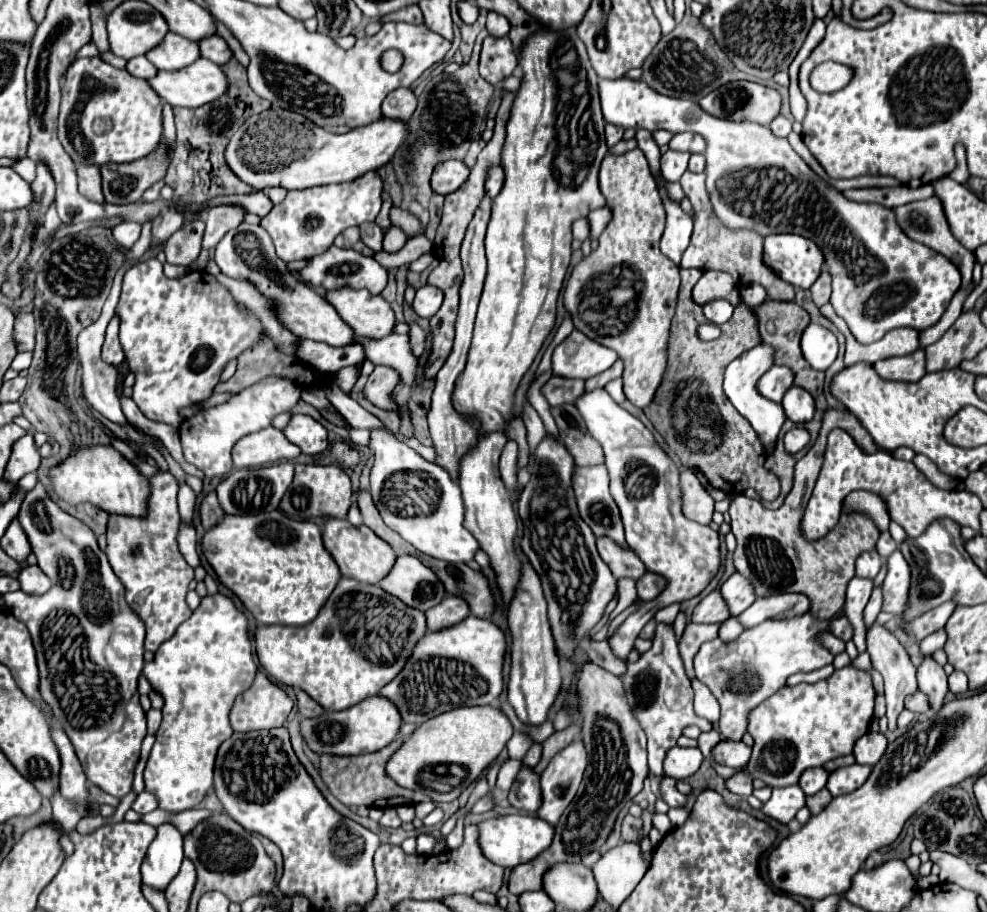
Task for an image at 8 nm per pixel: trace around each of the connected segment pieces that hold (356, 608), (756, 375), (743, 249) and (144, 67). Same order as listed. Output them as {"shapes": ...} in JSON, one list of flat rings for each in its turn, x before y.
{"shapes":[[[341,578,319,616,299,628,289,626,259,626,255,632,257,656,265,672,281,682,305,690,323,710,347,710,361,700,381,692,405,666,415,644,427,634,425,614,407,606,399,598,387,594,379,586,369,586,353,578]],[[765,344,753,346,751,350,747,350,745,354,741,354,739,358,735,358,735,360,727,366,725,382,723,382,723,390,725,390,727,398,729,398,731,404,739,410,739,414,743,414,743,416,749,420,749,424,751,424,753,430,757,432,759,440,763,442,765,450,769,450,769,448,775,444,777,434,779,434,779,430,781,430,781,426,783,426,783,422,785,422,783,408,781,408,777,402,765,398,765,396,757,390,759,378,761,378,767,370,771,370,773,364,775,364,775,350,773,350,773,346,765,346]],[[685,172,681,176,681,186,685,196,689,198,689,202,693,204,695,210,695,230,693,230,693,238,689,248,683,254,681,266,683,268,699,268,699,270,721,270,731,274,737,282,741,282,741,286,757,282,761,286,765,286,769,290,769,298,771,300,793,300,795,298,795,288,787,282,783,282,779,276,775,276,773,270,769,270,763,260,763,238,759,234,753,232,731,232,725,230,725,226,721,226,711,210,711,202,705,190,705,176,703,174,693,174,693,172]],[[137,56,137,58,131,58,127,62,127,72,131,76,137,76,137,78,143,78,143,80,149,80,153,76,157,76,157,68,145,58,145,56]]]}

